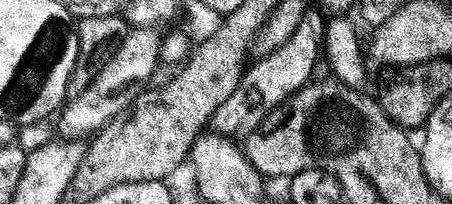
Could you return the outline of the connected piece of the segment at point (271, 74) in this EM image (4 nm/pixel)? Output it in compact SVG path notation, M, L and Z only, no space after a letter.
M301 25L299 28L289 37L287 42L280 44L271 55L267 56L265 59L261 60L259 63L254 63L248 68L248 71L244 74L242 78L242 83L240 85L240 90L237 91L233 96L224 102L218 110L216 110L213 125L219 129L218 132L227 133L233 123L235 126L241 126L247 115L243 112L243 109L247 109L251 105L251 101L248 95L263 95L263 103L267 107L275 107L279 103L283 102L291 93L296 94L299 90L307 87L312 82L312 75L317 63L317 57L319 61L319 56L321 53L321 43L317 34L316 35L308 31L307 26Z

